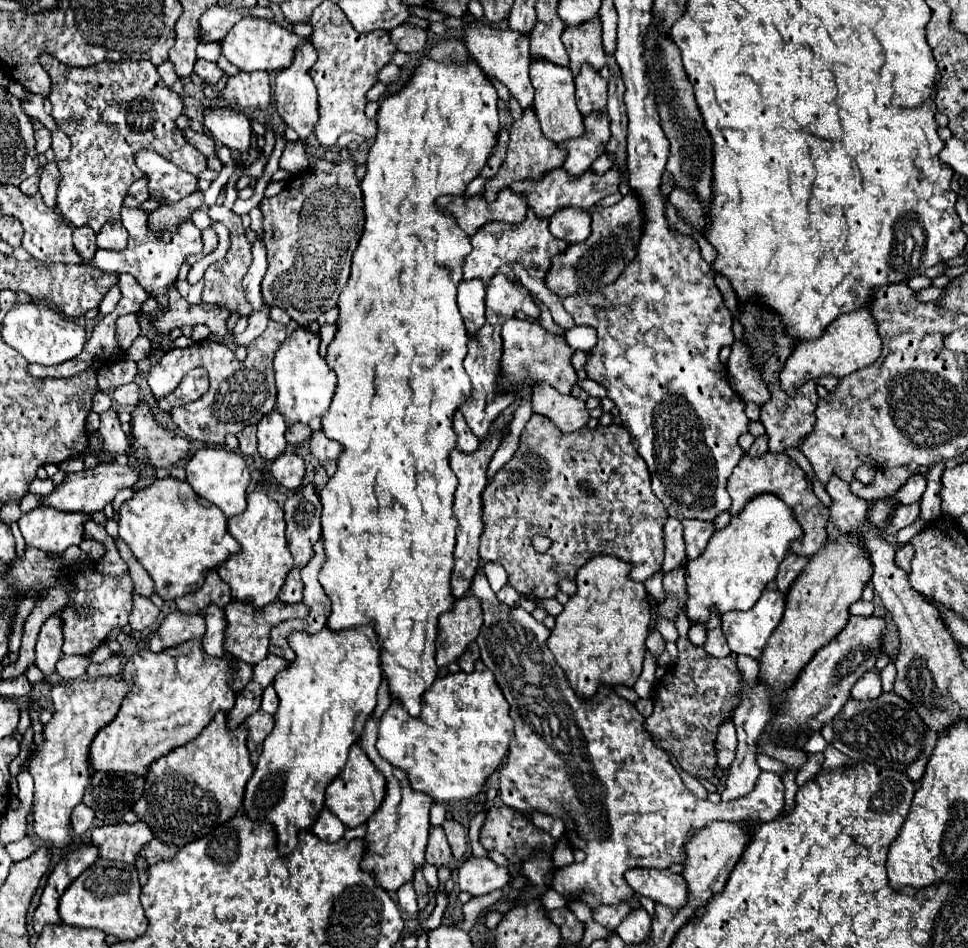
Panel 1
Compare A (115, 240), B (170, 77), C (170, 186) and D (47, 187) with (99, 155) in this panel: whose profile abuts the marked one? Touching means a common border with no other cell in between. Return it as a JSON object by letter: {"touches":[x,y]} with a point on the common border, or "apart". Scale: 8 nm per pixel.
{"A":{"touches":[106,225]},"B":{"touches":[166,84]},"C":{"touches":[163,158]},"D":{"touches":[57,185]}}

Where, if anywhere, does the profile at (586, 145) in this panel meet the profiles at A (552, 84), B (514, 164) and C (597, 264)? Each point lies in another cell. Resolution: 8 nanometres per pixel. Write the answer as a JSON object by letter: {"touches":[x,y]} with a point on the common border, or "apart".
{"A":{"touches":[580,136]},"B":{"touches":[564,154]},"C":"apart"}

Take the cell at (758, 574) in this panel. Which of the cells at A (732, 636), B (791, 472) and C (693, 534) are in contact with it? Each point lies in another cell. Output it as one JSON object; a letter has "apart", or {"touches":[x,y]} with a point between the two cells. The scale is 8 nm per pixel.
{"A":{"touches":[745,609]},"B":{"touches":[785,504]},"C":{"touches":[704,549]}}

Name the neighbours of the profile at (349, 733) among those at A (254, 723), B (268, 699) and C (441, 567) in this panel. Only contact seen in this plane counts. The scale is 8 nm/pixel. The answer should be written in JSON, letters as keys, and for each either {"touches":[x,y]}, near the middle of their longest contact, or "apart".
{"A":{"touches":[271,730]},"B":{"touches":[278,698]},"C":{"touches":[359,627]}}

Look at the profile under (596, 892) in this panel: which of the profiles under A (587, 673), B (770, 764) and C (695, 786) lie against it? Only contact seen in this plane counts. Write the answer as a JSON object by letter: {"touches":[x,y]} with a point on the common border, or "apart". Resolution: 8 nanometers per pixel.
{"A":{"touches":[565,671]},"B":{"touches":[773,772]},"C":{"touches":[690,790]}}

